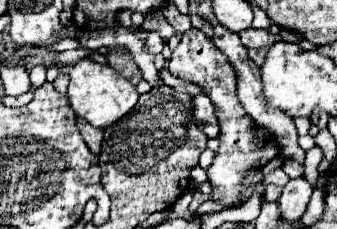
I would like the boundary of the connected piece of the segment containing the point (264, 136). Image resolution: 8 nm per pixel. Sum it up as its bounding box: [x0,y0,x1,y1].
[167,28,279,208]

